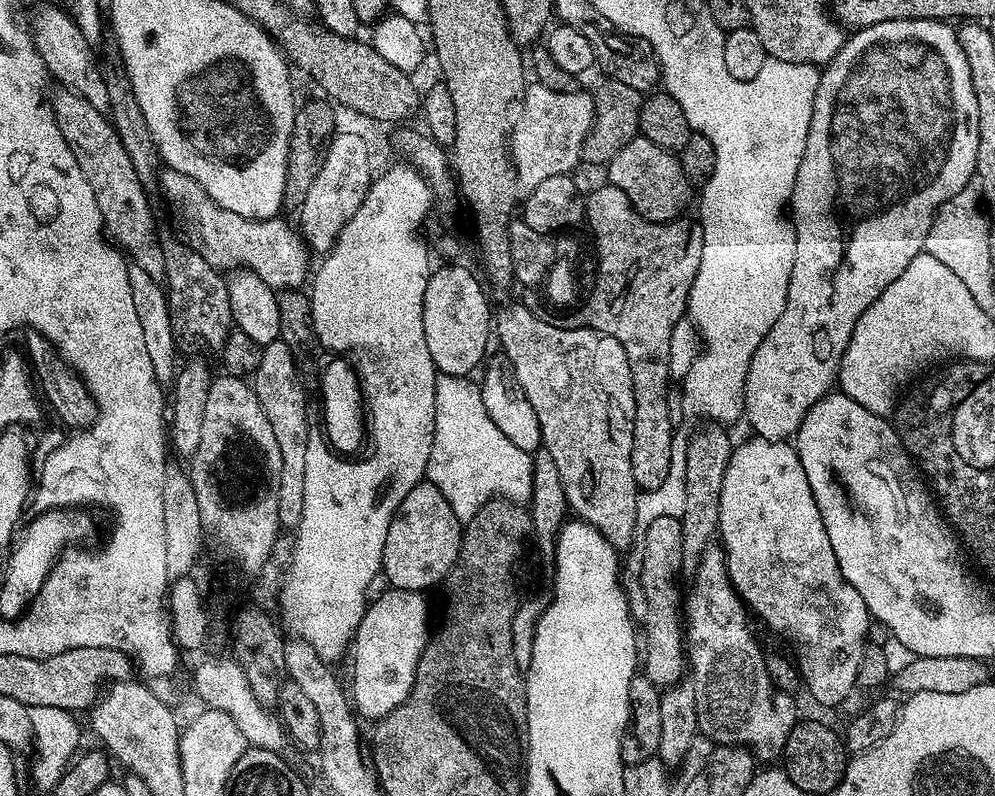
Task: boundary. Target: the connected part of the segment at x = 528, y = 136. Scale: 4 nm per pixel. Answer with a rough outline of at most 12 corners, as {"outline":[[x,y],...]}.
{"outline":[[525,87],[510,128],[517,189],[575,173],[591,91]]}

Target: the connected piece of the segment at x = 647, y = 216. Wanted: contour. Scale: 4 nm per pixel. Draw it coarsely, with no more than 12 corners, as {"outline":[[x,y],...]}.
{"outline":[[638,134],[608,161],[607,183],[644,220],[688,204],[690,181],[667,148]]}

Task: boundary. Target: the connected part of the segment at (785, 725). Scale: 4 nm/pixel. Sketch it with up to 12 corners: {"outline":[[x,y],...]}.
{"outline":[[723,547],[691,573],[682,612],[696,727],[781,755],[798,722]]}

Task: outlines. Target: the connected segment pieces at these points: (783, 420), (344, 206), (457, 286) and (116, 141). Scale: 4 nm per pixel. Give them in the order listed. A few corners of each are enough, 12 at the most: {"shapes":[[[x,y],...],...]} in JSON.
{"shapes":[[[957,29],[820,73],[794,270],[742,416],[795,437],[858,318],[975,177]],[[334,134],[299,211],[327,254],[374,179],[371,145]],[[460,262],[429,275],[422,306],[437,373],[485,363],[494,312]],[[71,90],[50,103],[107,239],[163,277],[149,193],[112,121]]]}

